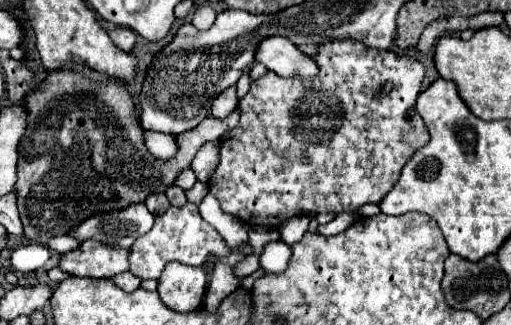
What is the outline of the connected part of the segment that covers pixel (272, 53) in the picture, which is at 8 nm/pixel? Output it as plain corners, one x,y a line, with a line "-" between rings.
267,36
255,48
255,62
267,66
277,76
293,76
299,74
301,78
317,76
317,66
309,56
297,50
297,46
285,36

